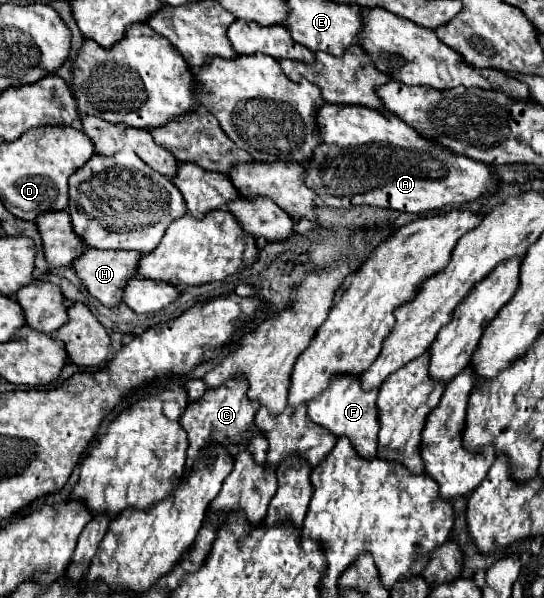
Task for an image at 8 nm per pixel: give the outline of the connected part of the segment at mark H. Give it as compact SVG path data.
M85 249L85 255L75 259L75 265L71 267L89 295L105 307L115 307L121 303L127 281L137 275L139 257L139 251Z

